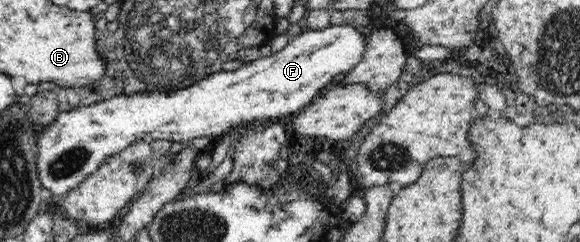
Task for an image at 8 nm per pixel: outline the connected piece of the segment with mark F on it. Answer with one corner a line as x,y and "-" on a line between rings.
325,24
325,28
321,30
307,30
303,31
299,36
291,37
283,49
270,56
261,57
251,61
246,66
242,66
233,71
222,70
220,73
210,74
208,77
202,78
198,84
192,85
186,89
178,89
168,93
136,92
129,96
121,95
120,97
114,97
114,99
106,99
106,101
96,103
96,105
78,107
78,109
71,109
70,111
59,113
59,116
53,121
53,124
50,124
45,128
36,127
35,129
34,136
37,139
37,149
34,158
37,163
37,172
41,186
46,189
46,191
50,191
52,196
56,195
56,198
59,197
60,199
60,196
63,197
70,193
73,189
76,189
76,187
78,187
78,183
80,183
80,181
84,181
90,173
94,173
94,171
102,165
102,161
106,160
106,157
110,157
110,155
114,155
116,153
122,153
128,145
132,145
136,141
168,140
175,143
177,146
180,143
196,139
196,137
209,137
215,139
217,136
224,135
226,131
236,128
237,126
242,127
255,123
268,123
269,121
282,119
282,117
292,117
292,115
301,113
309,103
314,101
316,96
329,88
329,86
332,86
338,79
341,78
342,75
344,75
344,73
346,73
346,71
354,69
354,65
358,65
358,61
364,57
364,51
366,51
366,36
358,31
356,27
353,27
350,24
335,24
331,26

